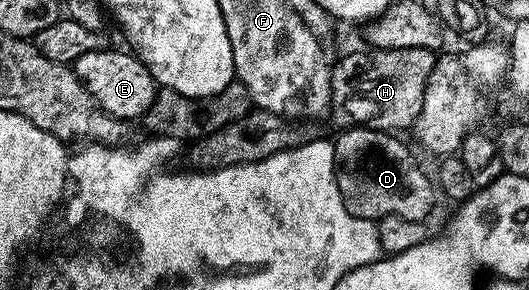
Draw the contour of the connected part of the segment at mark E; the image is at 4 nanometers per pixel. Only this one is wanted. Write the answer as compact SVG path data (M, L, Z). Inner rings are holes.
M89 52L84 58L77 60L74 65L74 73L80 78L80 82L92 94L92 98L108 114L112 114L117 120L137 121L152 106L156 85L152 74L142 65L137 56L126 52Z

